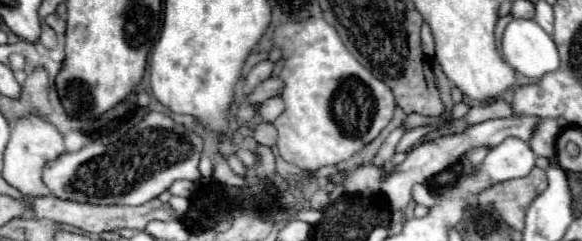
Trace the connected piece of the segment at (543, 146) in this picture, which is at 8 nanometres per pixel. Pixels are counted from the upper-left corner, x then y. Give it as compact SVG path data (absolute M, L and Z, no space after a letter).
M543 118L543 120L539 120L539 124L533 130L529 146L537 156L553 160L555 158L555 140L557 140L557 136L559 136L557 120L555 118Z

